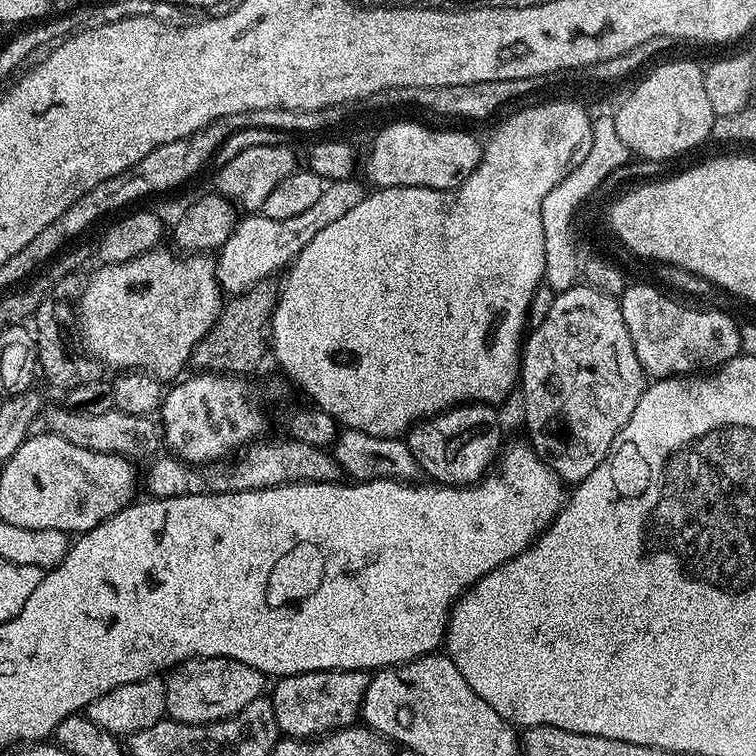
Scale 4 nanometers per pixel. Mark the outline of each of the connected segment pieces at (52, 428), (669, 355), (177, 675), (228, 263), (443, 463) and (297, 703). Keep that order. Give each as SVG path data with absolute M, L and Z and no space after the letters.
M66 406L48 409L43 413L47 431L65 438L71 445L82 449L94 450L95 453L114 453L131 460L138 460L144 456L151 457L162 444L162 434L159 425L147 416L122 414L112 409L106 414L84 415L70 411Z
M629 283L624 291L618 296L620 309L622 310L622 322L626 322L626 330L630 330L630 342L634 342L634 354L638 354L638 362L644 367L645 373L652 378L667 378L669 376L687 376L689 374L700 374L705 370L715 370L728 360L733 360L735 356L741 355L740 351L740 329L739 323L735 324L724 312L711 312L708 308L687 308L684 304L679 304L676 300L671 300L664 292L659 292L652 284L632 284Z
M221 656L187 660L171 669L164 680L167 719L192 724L210 724L230 719L262 696L264 683L264 673L237 660Z
M344 180L325 183L322 198L314 202L310 210L295 218L266 218L263 214L248 214L237 219L236 228L215 257L216 281L221 289L228 294L239 294L250 290L258 282L275 277L279 268L287 269L314 238L314 234L318 234L318 230L326 230L330 222L338 222L338 218L354 210L352 200L340 200L340 192L344 192Z
M466 402L413 425L405 435L404 441L410 452L414 454L417 467L423 473L425 471L431 481L452 487L464 487L483 479L491 469L489 466L492 460L495 456L497 459L502 448L500 432L502 433L502 425L499 421L499 413L493 405Z
M303 672L297 676L281 676L270 688L270 699L273 704L277 726L284 736L297 738L315 738L337 728L351 728L357 723L364 706L364 695L370 679L368 672Z

